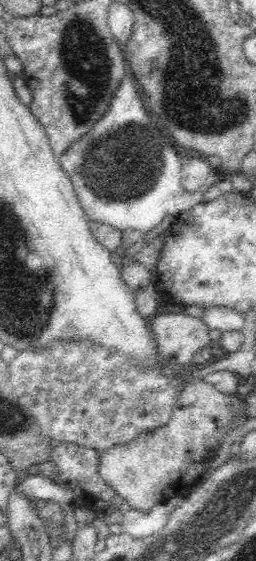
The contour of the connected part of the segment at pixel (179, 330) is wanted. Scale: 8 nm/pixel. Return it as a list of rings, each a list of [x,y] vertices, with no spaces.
[[[158,313],[151,318],[151,329],[156,337],[156,350],[171,366],[187,365],[200,348],[214,344],[209,326],[186,314]]]

